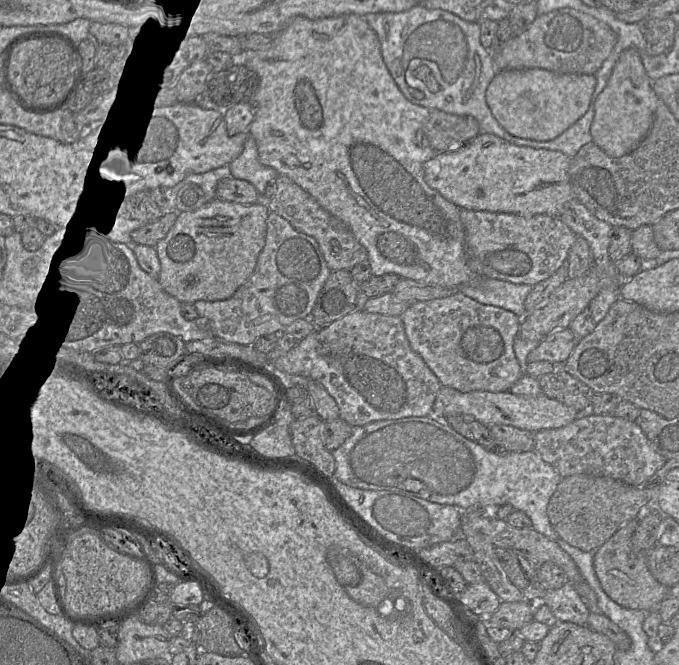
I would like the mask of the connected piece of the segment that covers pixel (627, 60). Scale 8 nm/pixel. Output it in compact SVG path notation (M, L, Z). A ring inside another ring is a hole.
M634 48L624 50L606 87L595 101L595 114L591 125L593 142L611 157L621 157L630 153L648 134L658 101L639 52Z

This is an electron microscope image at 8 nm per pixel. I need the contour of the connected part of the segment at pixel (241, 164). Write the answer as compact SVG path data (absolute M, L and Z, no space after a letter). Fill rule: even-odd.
M249 135L246 140L242 153L235 160L233 160L229 166L231 177L250 182L262 196L262 201L268 182L275 181L275 179L279 176L275 169L265 166L259 161L256 141L251 135Z

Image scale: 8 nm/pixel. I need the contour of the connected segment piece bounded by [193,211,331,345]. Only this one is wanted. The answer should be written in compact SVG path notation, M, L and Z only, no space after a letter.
M270 211L265 246L251 277L228 299L199 300L193 305L199 316L211 322L215 338L253 345L259 337L280 334L292 322L310 314L330 273L315 239L296 230L286 219Z

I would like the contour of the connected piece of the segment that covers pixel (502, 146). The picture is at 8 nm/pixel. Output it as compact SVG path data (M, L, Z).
M479 133L470 142L455 150L436 153L424 163L423 169L425 182L460 209L520 216L546 214L560 217L564 205L575 199L570 183L570 165L571 159L560 151L517 146L496 135Z

